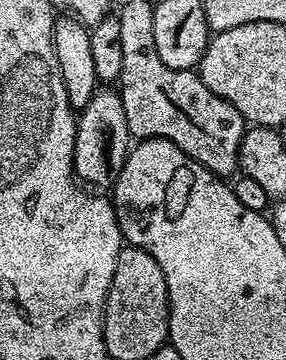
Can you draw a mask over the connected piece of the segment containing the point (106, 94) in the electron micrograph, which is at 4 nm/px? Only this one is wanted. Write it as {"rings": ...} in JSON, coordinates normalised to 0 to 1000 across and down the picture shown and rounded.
{"rings":[[[392,242],[339,244],[315,286],[301,286],[301,297],[276,306],[266,328],[252,467],[266,472],[269,494],[308,519],[364,511],[374,517],[434,461],[434,439],[448,433],[451,411],[455,372],[416,256]]]}

